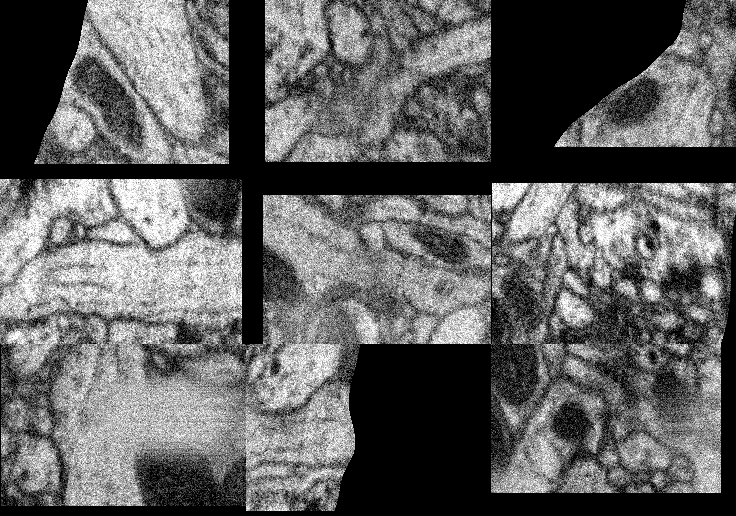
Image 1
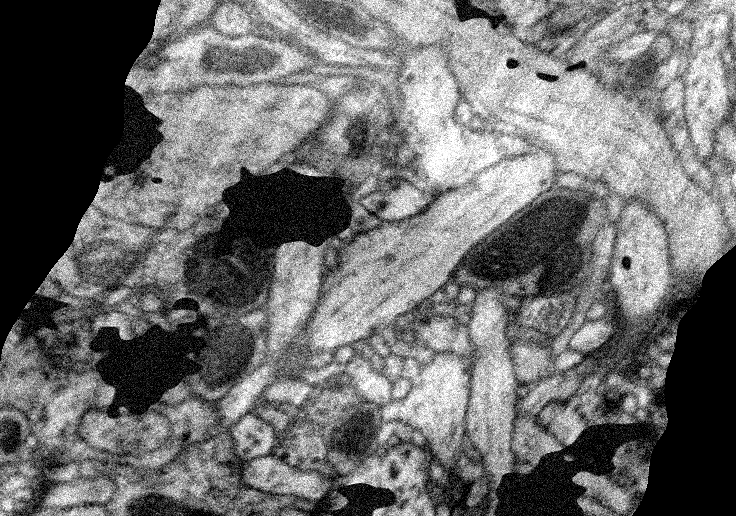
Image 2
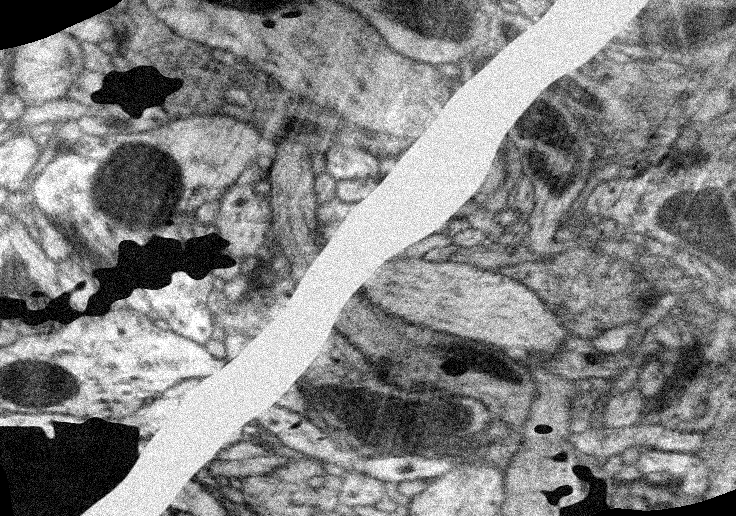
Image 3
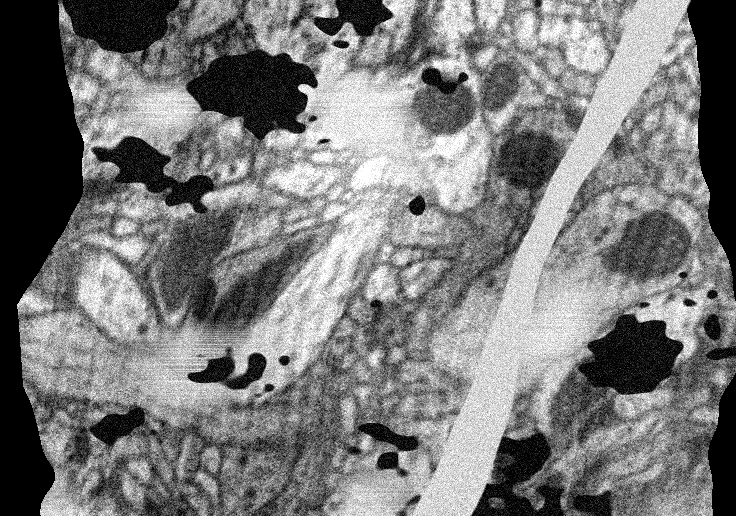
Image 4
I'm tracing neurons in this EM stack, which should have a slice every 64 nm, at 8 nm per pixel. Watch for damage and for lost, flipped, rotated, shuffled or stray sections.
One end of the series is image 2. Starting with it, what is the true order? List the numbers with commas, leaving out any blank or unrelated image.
2, 1, 4, 3

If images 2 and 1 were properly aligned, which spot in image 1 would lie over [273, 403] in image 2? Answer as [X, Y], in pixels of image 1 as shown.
[586, 361]

